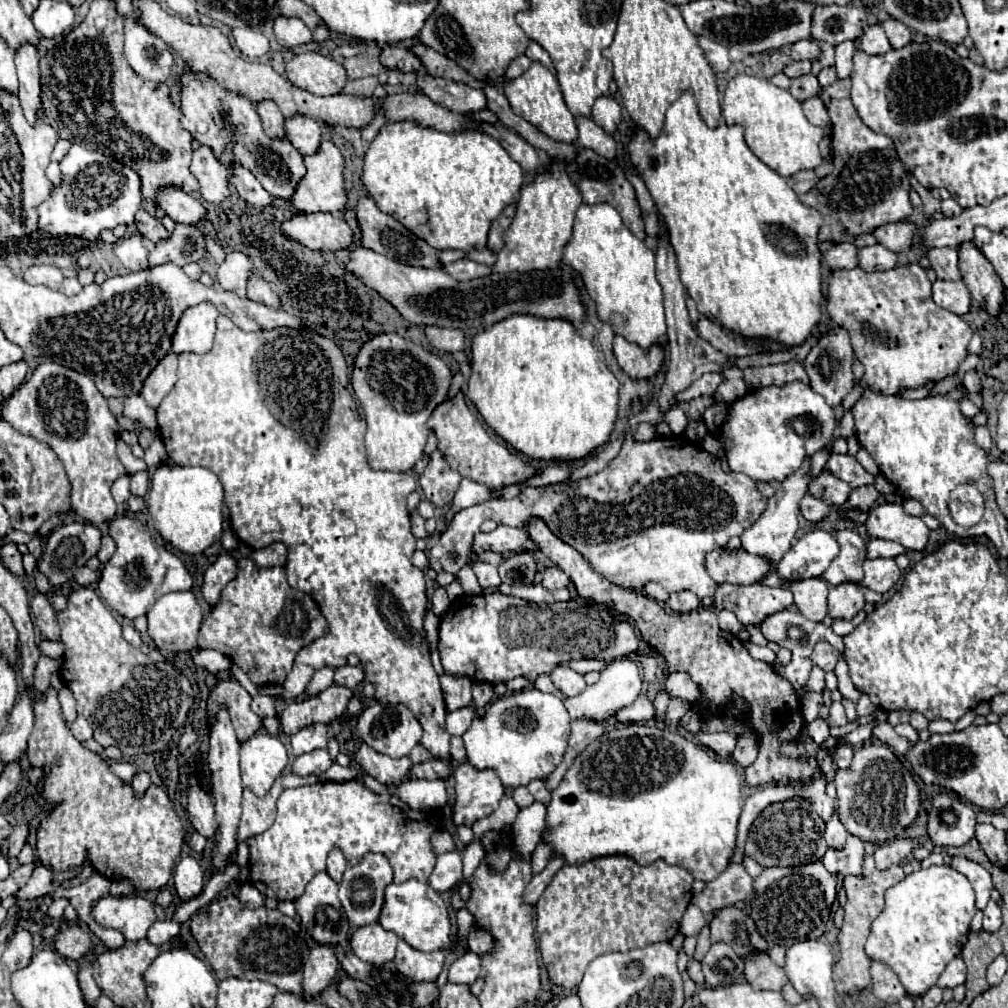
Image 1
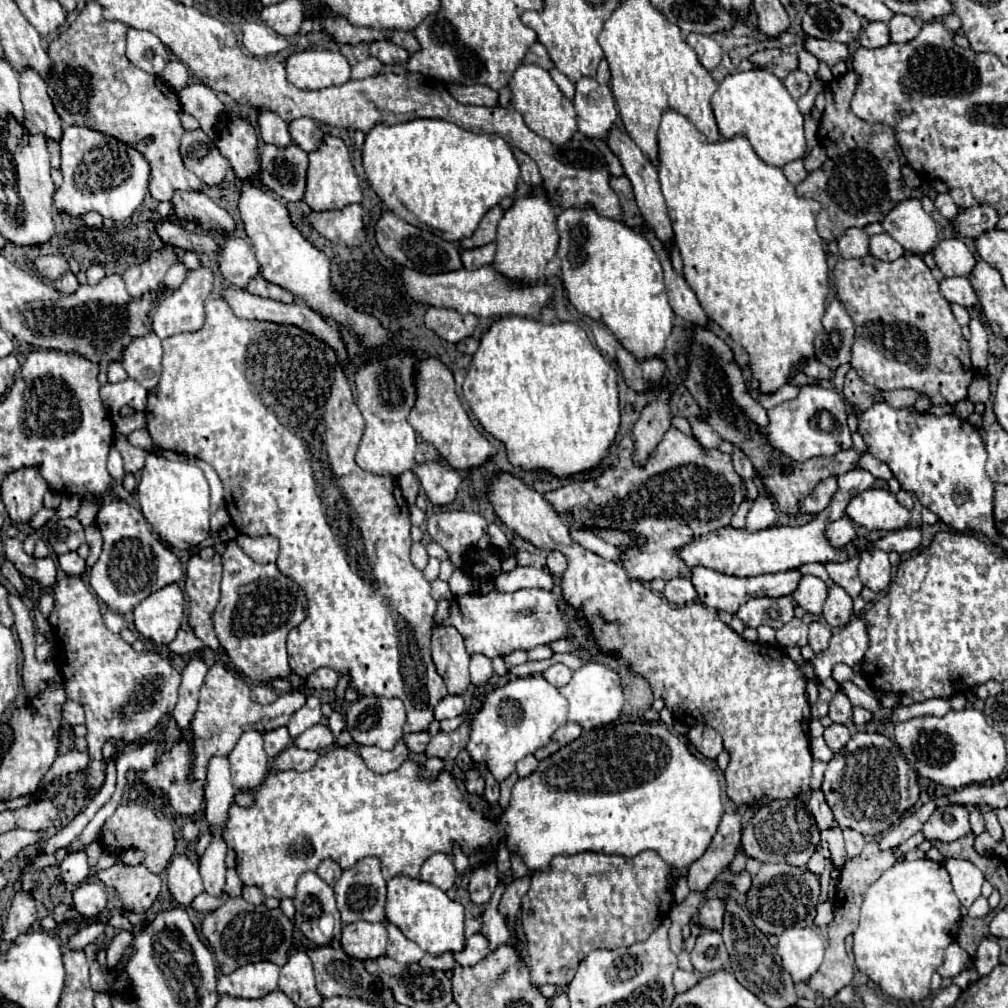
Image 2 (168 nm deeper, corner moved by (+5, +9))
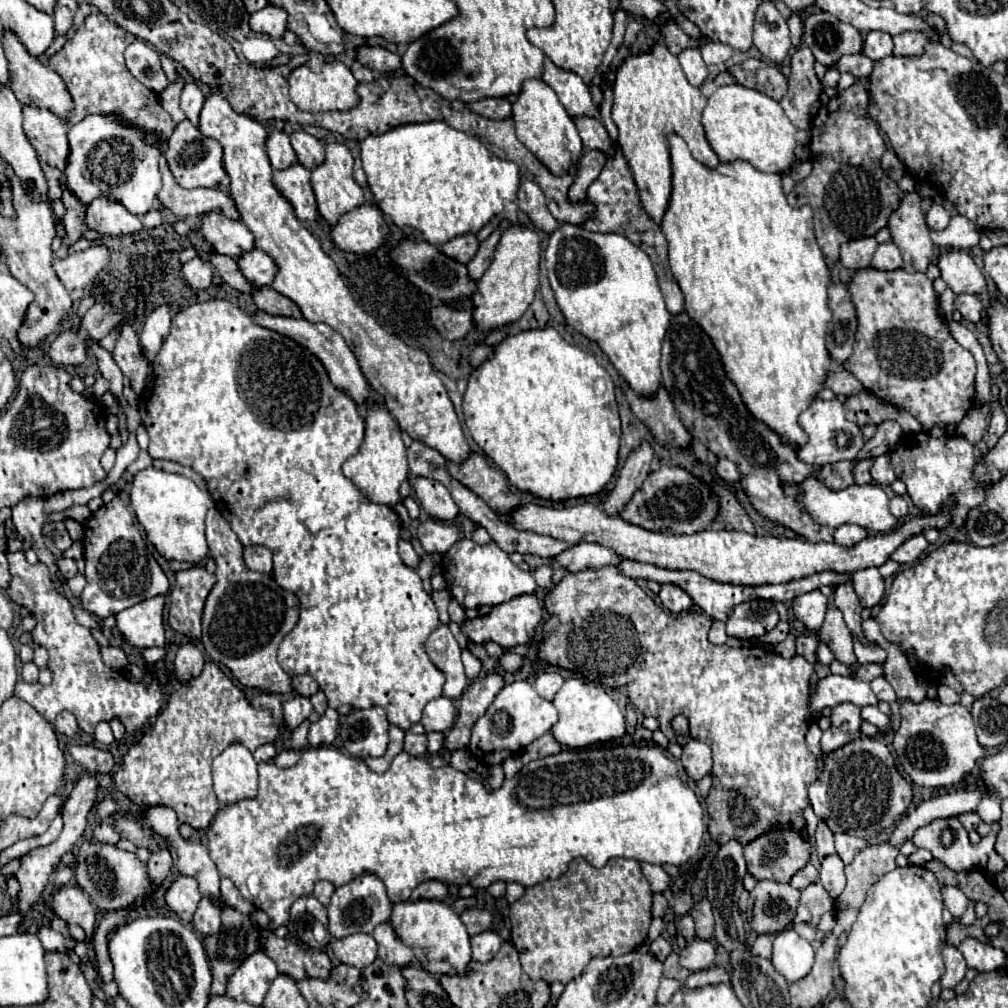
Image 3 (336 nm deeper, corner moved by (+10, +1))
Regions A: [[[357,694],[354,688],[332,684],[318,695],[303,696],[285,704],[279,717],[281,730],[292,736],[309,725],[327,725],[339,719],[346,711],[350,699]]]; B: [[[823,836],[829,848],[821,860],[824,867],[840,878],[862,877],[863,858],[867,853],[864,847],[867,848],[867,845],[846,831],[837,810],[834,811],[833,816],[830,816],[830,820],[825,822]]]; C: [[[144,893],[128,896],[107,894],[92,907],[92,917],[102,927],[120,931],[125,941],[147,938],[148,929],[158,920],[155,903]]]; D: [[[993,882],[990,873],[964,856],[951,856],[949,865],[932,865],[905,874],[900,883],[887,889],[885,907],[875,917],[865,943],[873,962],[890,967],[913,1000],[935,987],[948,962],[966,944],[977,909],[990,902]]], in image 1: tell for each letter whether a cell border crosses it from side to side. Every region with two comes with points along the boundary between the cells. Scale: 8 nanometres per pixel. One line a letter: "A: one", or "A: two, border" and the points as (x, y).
A: one
B: two, border (848, 833), (842, 846), (839, 848), (829, 848)
C: one
D: two, border (949, 863), (971, 885), (974, 892), (974, 903), (977, 908)

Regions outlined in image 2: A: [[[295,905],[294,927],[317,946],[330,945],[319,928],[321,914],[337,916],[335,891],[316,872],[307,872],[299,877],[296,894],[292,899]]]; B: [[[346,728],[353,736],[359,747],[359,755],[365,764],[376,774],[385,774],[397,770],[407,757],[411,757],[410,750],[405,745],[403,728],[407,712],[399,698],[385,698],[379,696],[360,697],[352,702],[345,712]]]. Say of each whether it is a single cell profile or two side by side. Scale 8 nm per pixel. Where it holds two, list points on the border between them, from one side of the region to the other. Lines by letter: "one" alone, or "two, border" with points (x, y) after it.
A: one
B: two, border (403, 739), (401, 738), (388, 750), (374, 745), (360, 746)

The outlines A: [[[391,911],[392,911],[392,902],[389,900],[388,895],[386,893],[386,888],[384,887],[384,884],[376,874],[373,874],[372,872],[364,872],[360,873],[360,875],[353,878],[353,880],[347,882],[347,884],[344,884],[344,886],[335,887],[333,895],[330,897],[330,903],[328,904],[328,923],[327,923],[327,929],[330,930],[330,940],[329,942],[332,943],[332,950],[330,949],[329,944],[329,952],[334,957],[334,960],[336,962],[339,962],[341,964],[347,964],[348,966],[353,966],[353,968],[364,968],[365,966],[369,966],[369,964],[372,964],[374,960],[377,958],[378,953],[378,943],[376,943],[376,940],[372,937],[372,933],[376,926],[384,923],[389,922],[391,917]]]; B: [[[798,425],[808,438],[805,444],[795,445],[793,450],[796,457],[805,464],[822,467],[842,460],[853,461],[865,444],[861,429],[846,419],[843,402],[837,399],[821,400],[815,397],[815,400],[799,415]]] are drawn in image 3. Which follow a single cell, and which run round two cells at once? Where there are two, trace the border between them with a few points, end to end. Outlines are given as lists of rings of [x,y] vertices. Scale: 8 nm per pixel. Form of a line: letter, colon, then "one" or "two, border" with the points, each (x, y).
A: two, border (370, 933), (357, 932), (343, 937), (330, 938)
B: one

